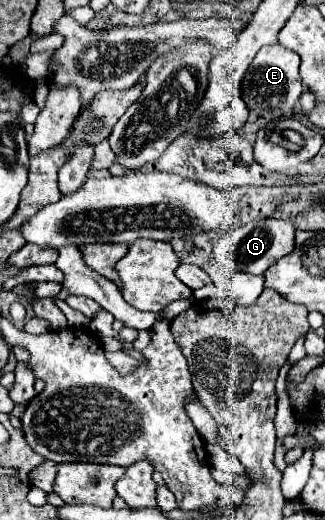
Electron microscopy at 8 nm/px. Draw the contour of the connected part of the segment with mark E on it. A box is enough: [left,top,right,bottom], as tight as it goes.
[243,44,303,120]

